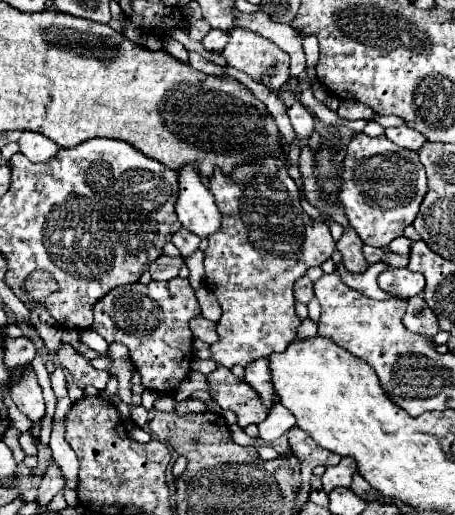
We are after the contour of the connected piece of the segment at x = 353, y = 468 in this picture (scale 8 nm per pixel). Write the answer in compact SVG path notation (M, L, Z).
M341 458L341 462L337 466L331 466L325 470L323 474L323 490L325 492L331 492L333 488L339 488L339 486L345 486L349 488L351 486L351 476L357 472L357 464L355 460L351 458Z

